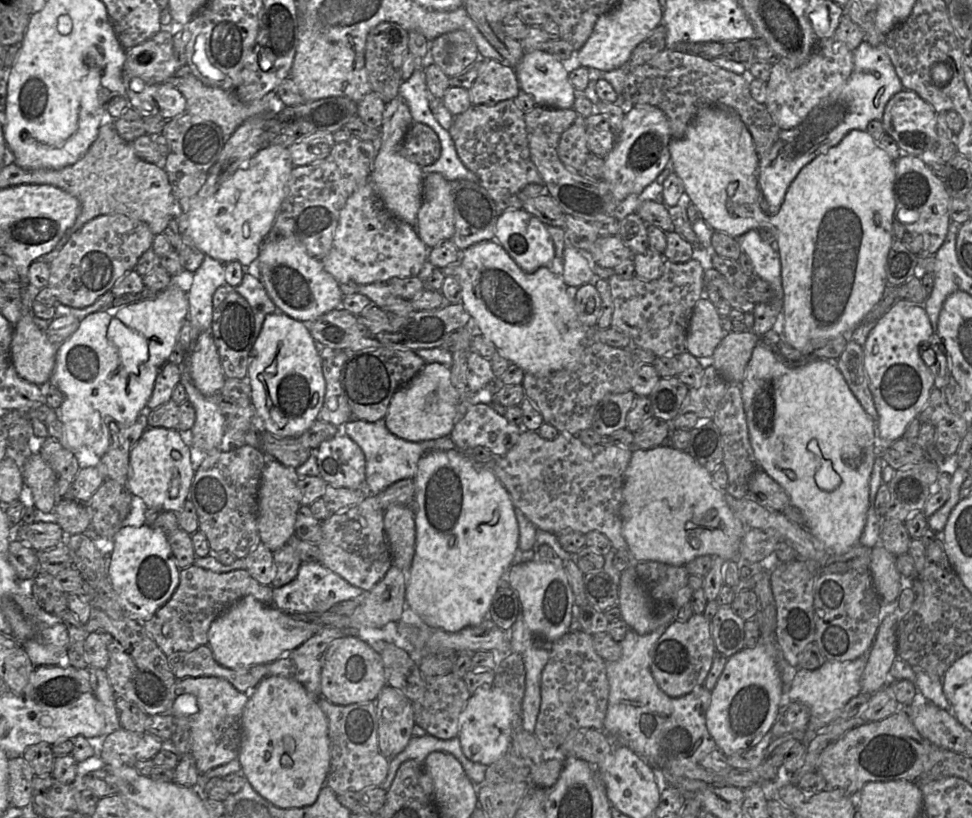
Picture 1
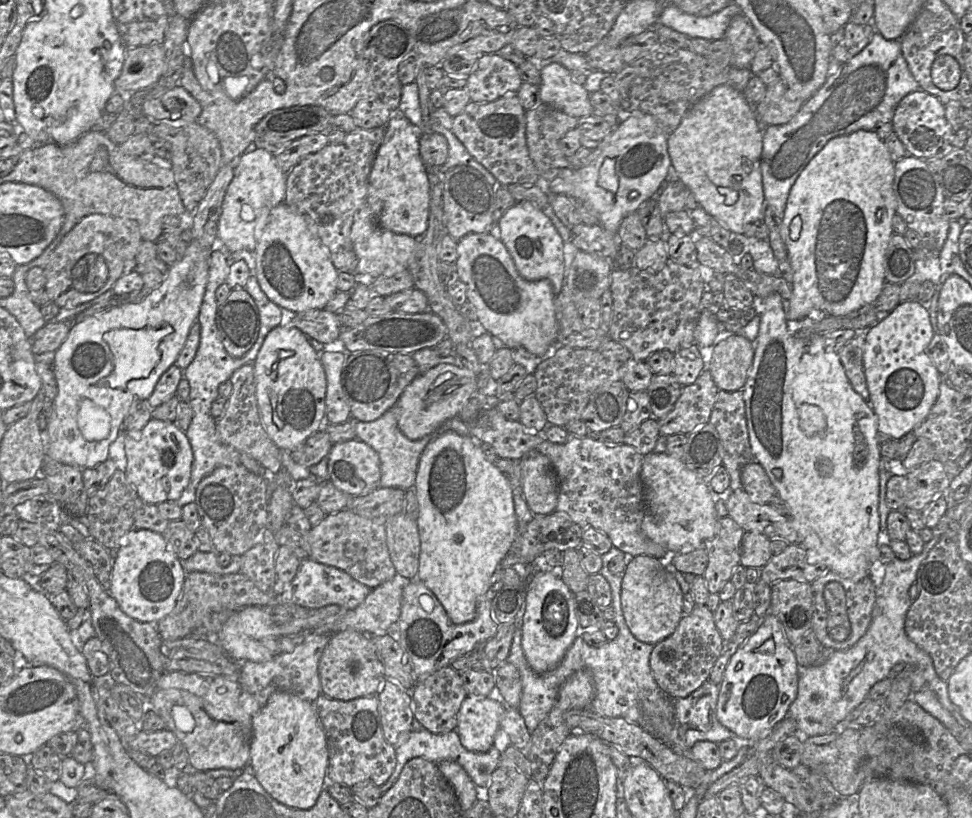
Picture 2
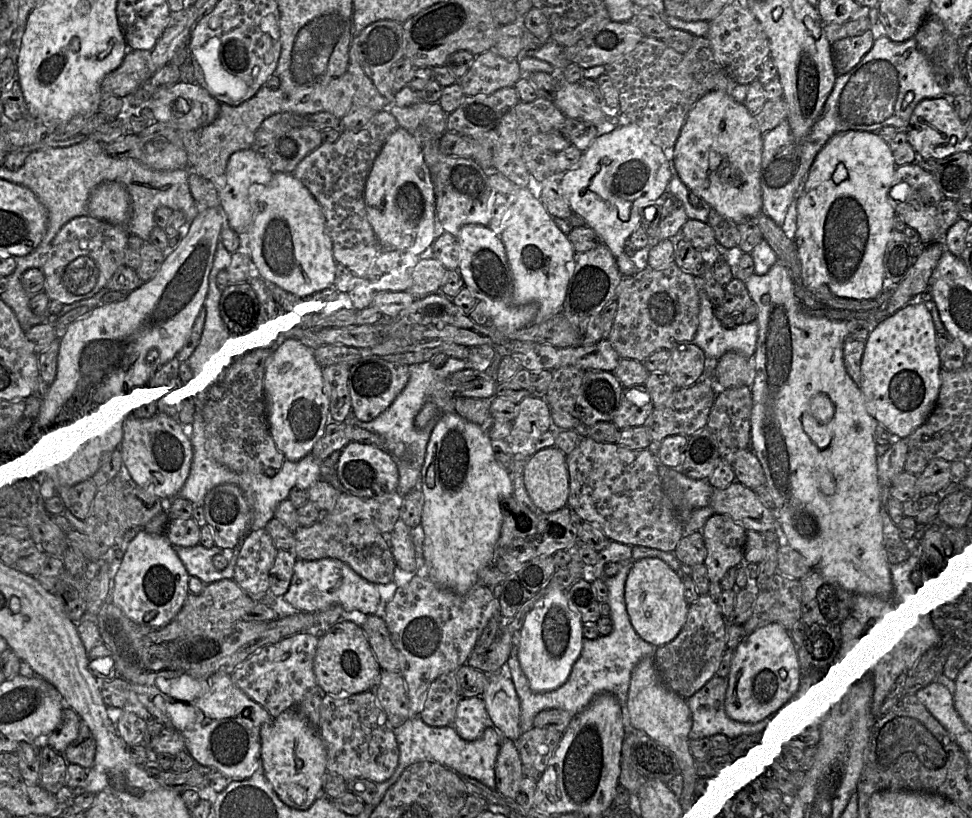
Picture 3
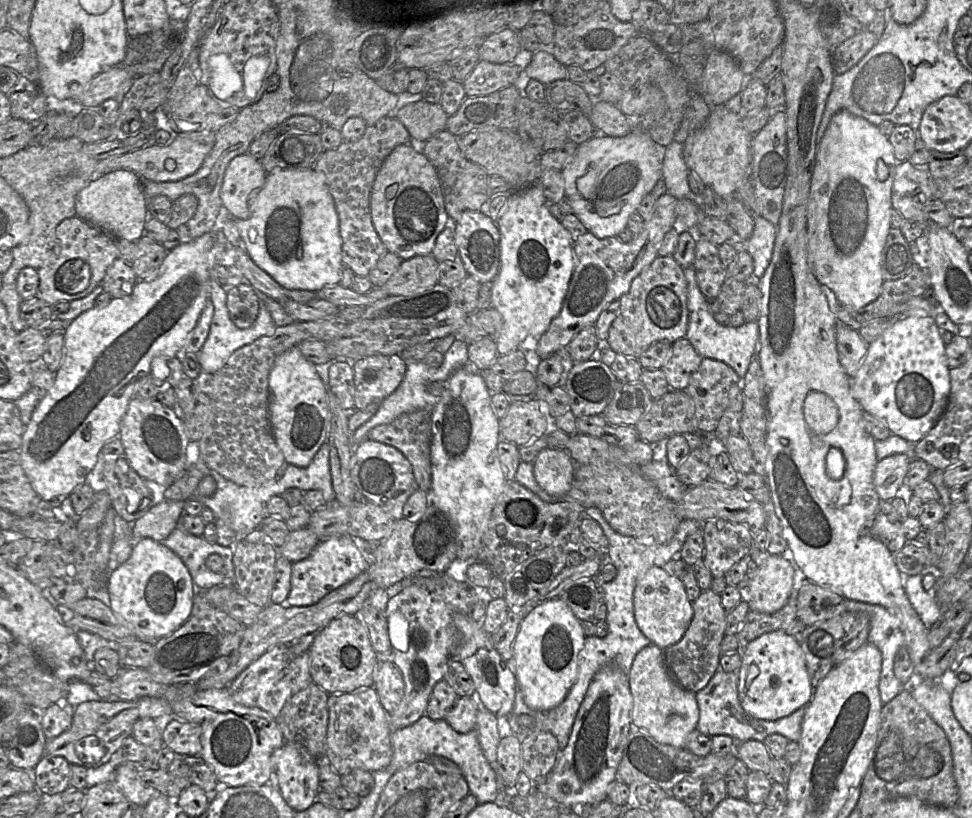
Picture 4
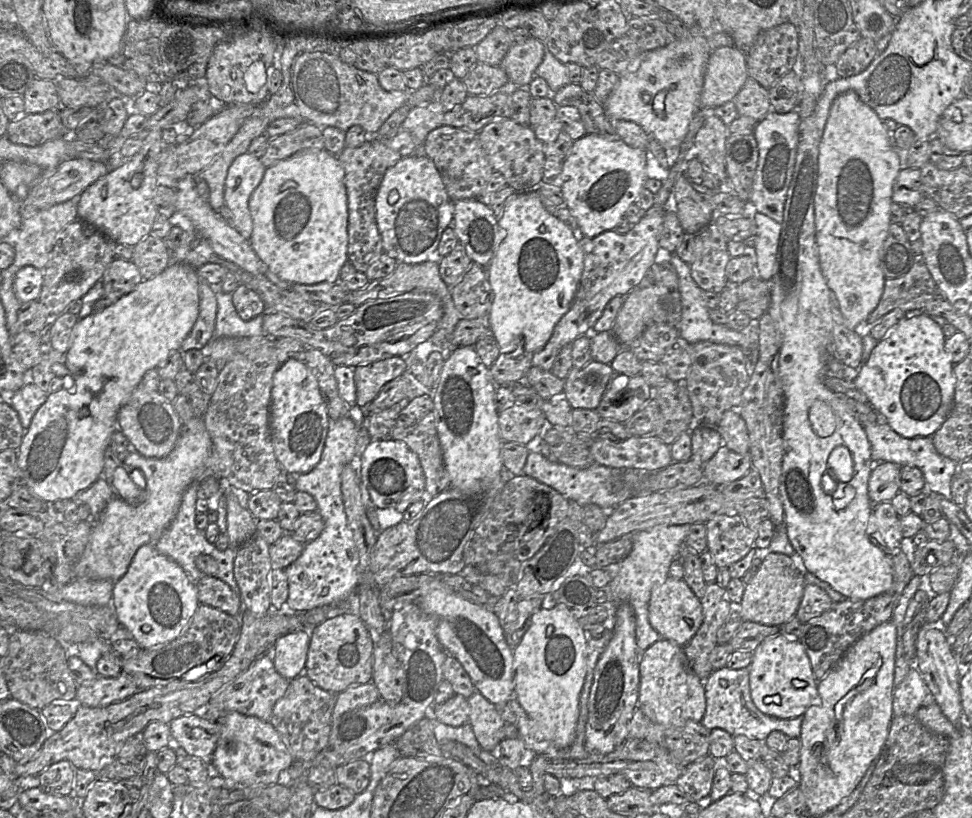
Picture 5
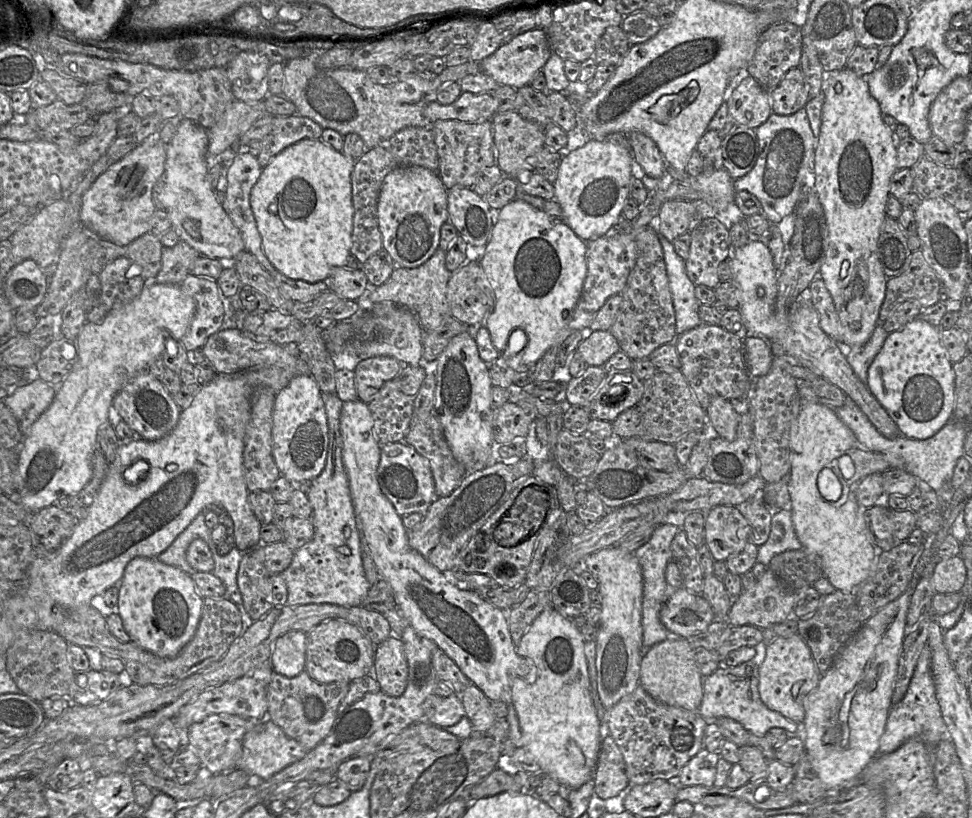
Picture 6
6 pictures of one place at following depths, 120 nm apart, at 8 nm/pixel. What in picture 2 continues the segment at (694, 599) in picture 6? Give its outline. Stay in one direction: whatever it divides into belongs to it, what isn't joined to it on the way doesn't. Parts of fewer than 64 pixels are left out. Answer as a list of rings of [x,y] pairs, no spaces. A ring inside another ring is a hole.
[[[639,555],[626,566],[621,582],[621,607],[632,635],[652,645],[670,636],[683,616],[683,593],[673,573],[652,556]]]

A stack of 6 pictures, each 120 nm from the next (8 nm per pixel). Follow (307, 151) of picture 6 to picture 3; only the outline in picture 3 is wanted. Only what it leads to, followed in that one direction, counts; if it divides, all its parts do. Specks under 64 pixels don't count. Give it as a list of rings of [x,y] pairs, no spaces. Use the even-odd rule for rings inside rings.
[[[275,173],[268,185],[253,184],[249,188],[249,201],[253,209],[252,222],[246,234],[239,235],[241,238],[241,249],[246,247],[247,254],[253,262],[253,273],[262,278],[267,284],[276,285],[282,290],[295,295],[303,300],[312,298],[322,292],[332,290],[335,287],[336,266],[333,256],[332,241],[327,233],[325,217],[322,209],[309,190],[292,174]]]

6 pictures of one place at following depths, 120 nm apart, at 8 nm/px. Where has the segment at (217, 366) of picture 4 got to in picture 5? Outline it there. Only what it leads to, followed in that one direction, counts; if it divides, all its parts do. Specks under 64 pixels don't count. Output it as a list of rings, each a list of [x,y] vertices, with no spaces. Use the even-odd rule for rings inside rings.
[[[220,286],[213,287],[218,306],[214,338],[266,335],[263,330],[263,315],[258,315],[249,321],[242,320],[234,307],[232,294],[223,292]]]

